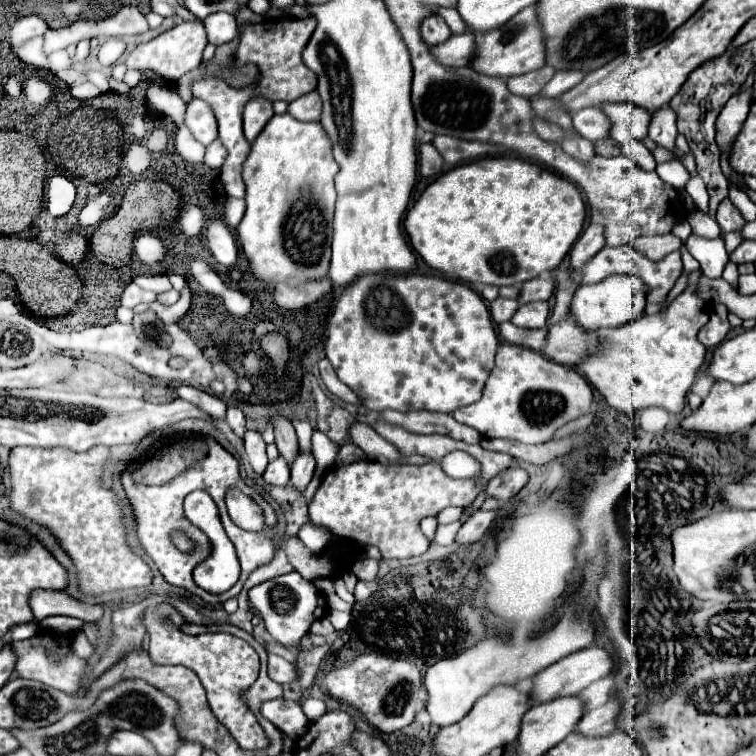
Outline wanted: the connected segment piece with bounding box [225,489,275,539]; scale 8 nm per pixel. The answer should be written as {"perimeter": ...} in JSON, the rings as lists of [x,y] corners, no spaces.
{"perimeter":[[[231,489],[227,493],[225,501],[227,501],[229,515],[231,515],[231,519],[233,519],[235,525],[239,525],[241,529],[247,529],[247,531],[267,533],[267,537],[275,539],[275,531],[273,529],[265,529],[261,507],[253,499],[249,499],[247,495],[243,495],[239,489]]]}

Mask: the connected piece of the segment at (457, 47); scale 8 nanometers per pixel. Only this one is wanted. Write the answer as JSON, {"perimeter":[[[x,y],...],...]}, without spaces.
{"perimeter":[[[469,33],[451,35],[447,43],[431,47],[431,53],[447,67],[467,67],[475,57],[475,37]]]}

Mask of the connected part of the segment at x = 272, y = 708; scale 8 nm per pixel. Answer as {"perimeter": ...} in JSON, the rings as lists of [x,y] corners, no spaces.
{"perimeter":[[[273,699],[265,701],[261,705],[263,717],[267,717],[279,731],[289,735],[291,739],[297,739],[305,733],[309,719],[301,711],[301,705],[291,699]]]}

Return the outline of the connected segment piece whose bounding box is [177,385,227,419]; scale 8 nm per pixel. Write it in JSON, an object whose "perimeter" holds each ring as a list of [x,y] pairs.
{"perimeter":[[[181,385],[177,387],[177,395],[189,403],[193,403],[195,407],[199,407],[203,413],[207,413],[211,419],[223,419],[225,417],[225,411],[227,411],[227,405],[215,397],[215,395],[209,395],[201,389],[195,389],[195,387],[187,387],[187,385]]]}

